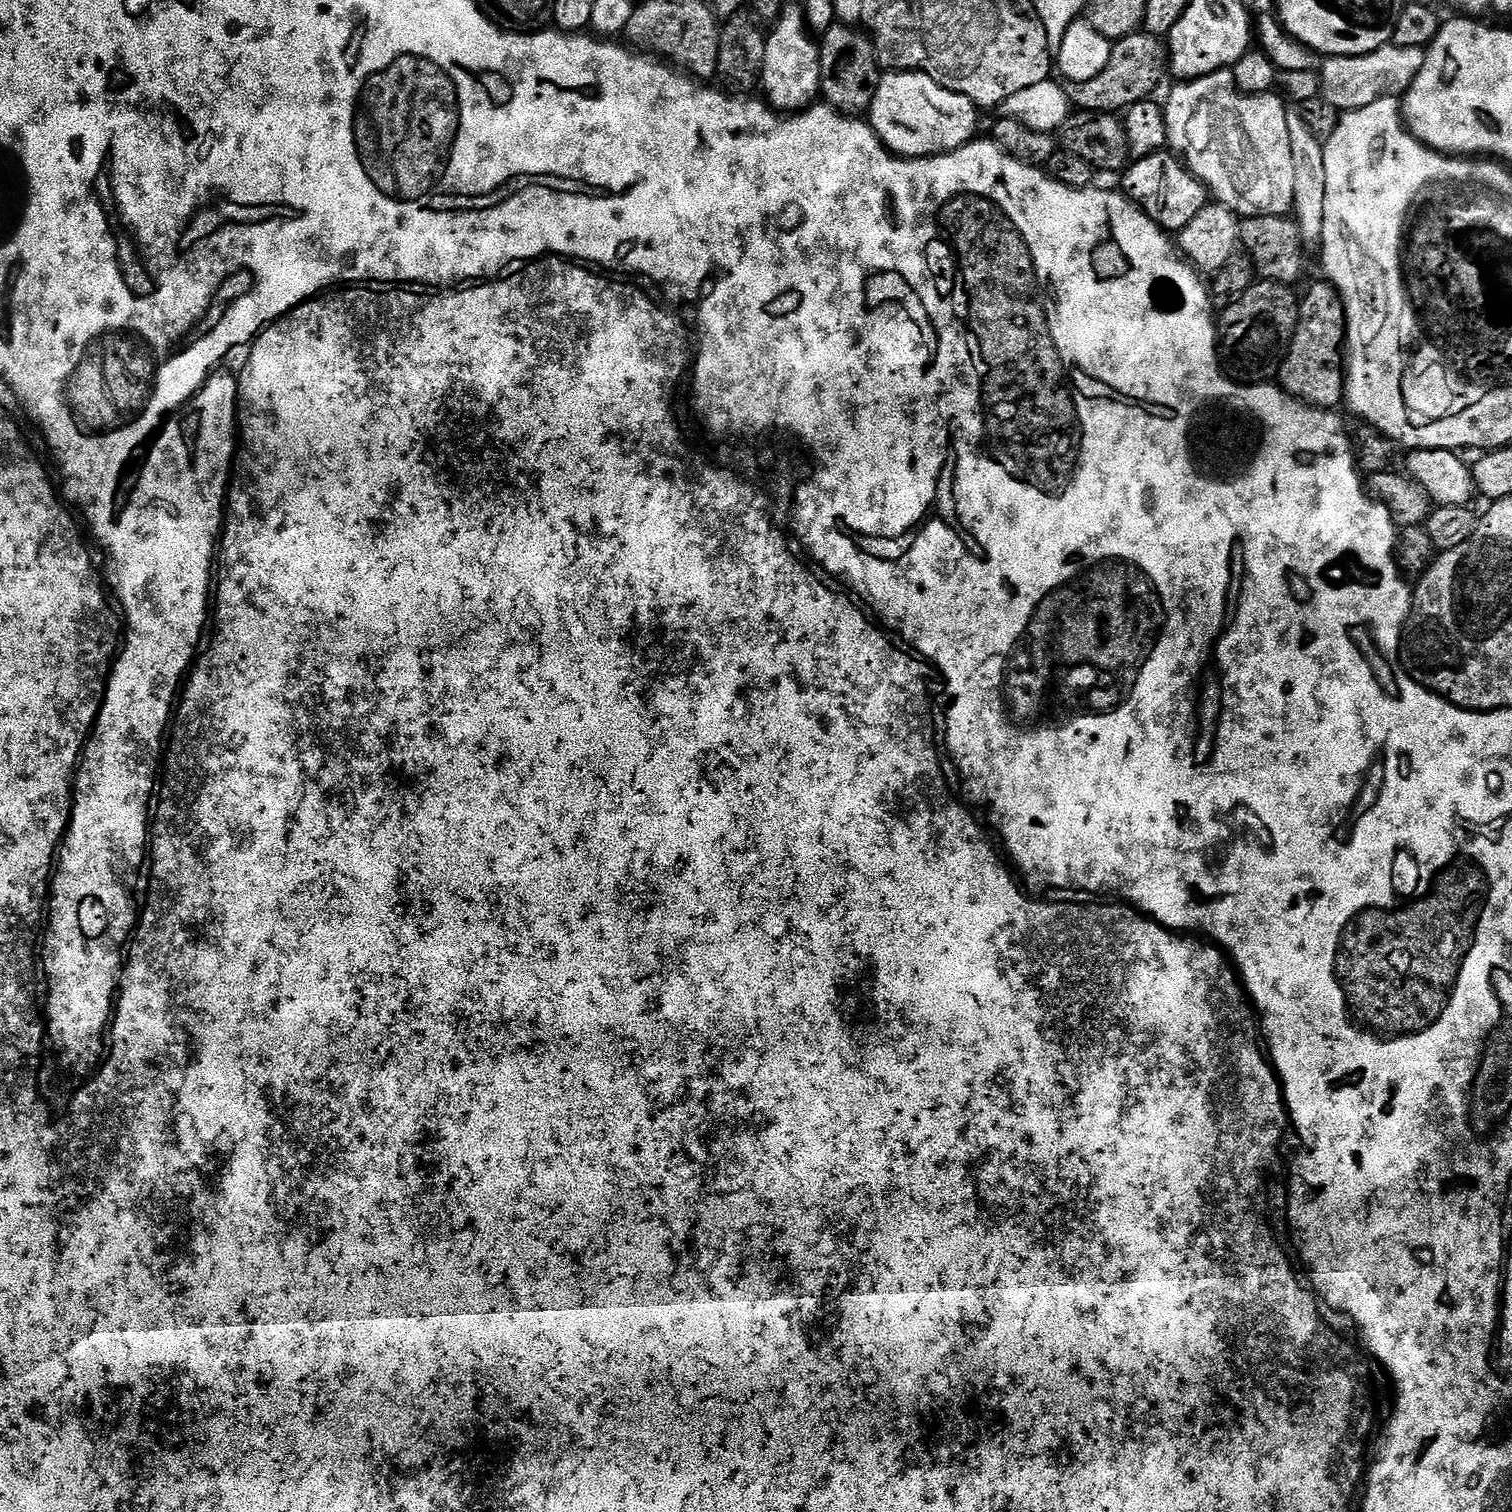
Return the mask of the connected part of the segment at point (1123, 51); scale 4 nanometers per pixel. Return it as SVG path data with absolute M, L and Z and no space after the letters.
M1143 30L1131 32L1113 43L1112 57L1102 74L1094 74L1094 78L1086 82L1067 85L1068 99L1081 112L1123 113L1139 100L1149 99L1153 95L1152 91L1159 86L1164 72L1166 76L1169 64L1168 49L1161 37Z

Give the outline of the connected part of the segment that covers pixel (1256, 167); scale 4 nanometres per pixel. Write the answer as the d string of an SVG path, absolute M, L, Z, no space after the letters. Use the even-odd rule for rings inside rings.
M1231 70L1211 72L1208 76L1199 76L1196 80L1180 82L1175 85L1177 88L1168 96L1168 104L1163 105L1164 117L1166 118L1166 130L1168 131L1167 147L1175 155L1181 157L1188 169L1194 173L1204 187L1208 189L1211 199L1218 204L1225 204L1230 211L1237 214L1251 214L1253 216L1286 216L1292 211L1294 202L1294 162L1290 155L1290 129L1286 127L1286 104L1276 97L1276 94L1267 92L1251 96L1246 94L1236 85L1236 79Z

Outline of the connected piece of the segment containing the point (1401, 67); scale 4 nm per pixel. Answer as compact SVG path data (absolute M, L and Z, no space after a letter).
M1389 42L1370 54L1327 57L1318 68L1319 91L1333 106L1340 109L1341 113L1370 106L1370 102L1378 102L1378 98L1403 97L1414 78L1418 78L1418 70L1422 70L1424 54L1423 48L1398 46Z

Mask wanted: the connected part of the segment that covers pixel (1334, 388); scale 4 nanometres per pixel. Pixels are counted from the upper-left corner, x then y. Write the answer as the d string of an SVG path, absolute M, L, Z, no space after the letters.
M1320 278L1317 284L1300 296L1300 313L1294 338L1288 353L1280 364L1278 384L1287 395L1313 408L1336 410L1345 403L1344 382L1346 379L1346 314L1344 298L1327 279Z

